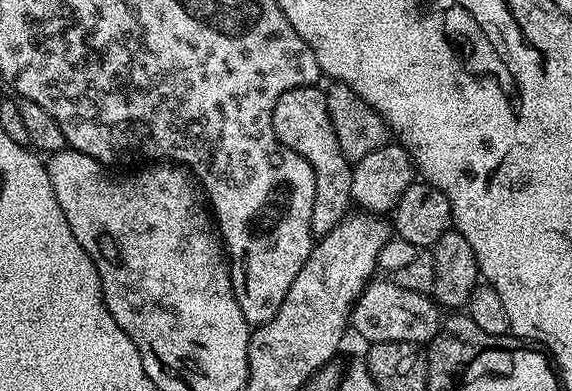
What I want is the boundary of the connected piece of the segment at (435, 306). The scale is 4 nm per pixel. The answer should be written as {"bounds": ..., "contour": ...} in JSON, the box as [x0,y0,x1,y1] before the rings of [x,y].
{"bounds":[350,277,441,345],"contour":[[[387,277],[372,278],[367,288],[359,294],[355,308],[351,310],[350,326],[368,344],[385,341],[401,341],[416,345],[430,344],[431,338],[441,330],[441,307],[431,295],[413,293],[413,289],[401,289]]]}

